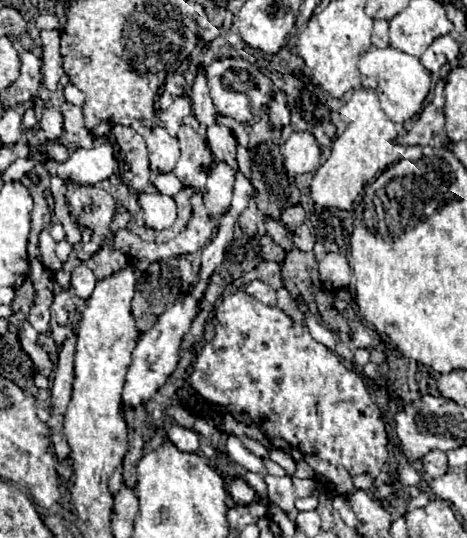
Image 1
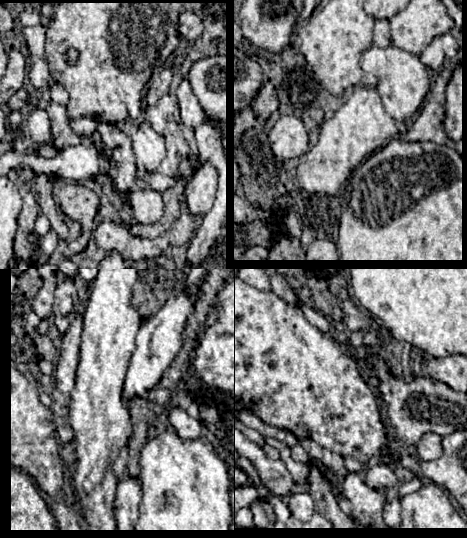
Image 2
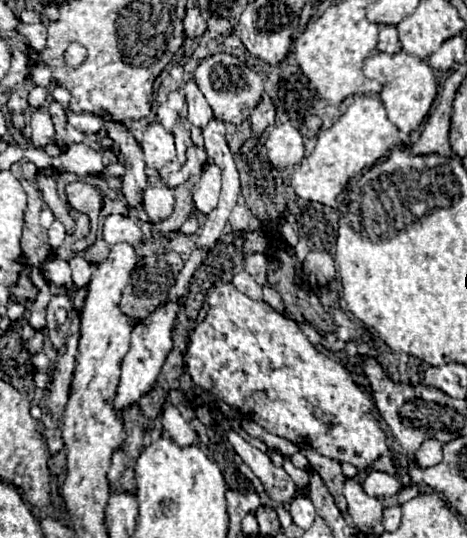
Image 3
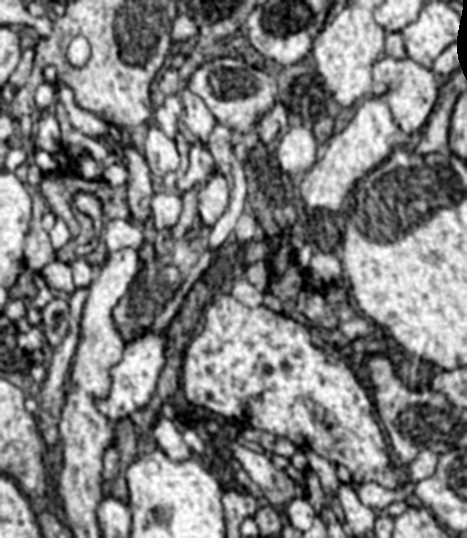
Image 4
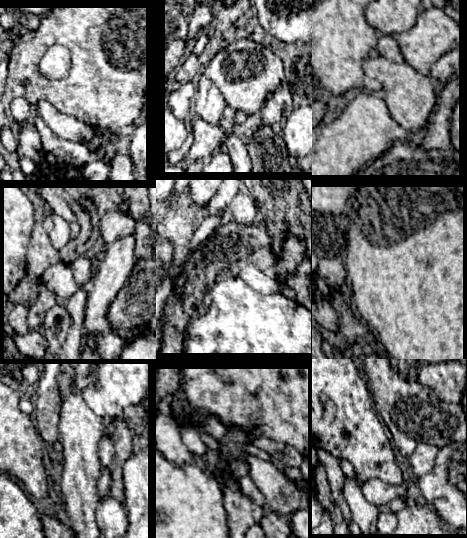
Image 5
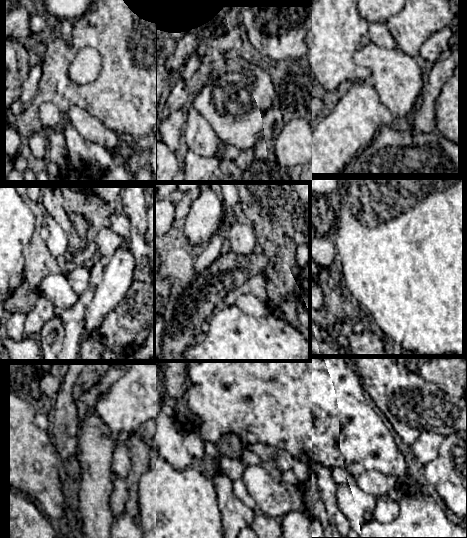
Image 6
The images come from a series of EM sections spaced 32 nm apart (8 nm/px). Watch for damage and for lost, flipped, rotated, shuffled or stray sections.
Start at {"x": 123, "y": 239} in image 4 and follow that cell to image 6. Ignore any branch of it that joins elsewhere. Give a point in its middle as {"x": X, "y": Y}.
{"x": 107, "y": 242}

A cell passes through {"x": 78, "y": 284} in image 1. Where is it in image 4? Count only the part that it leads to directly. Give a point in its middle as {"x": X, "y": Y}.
{"x": 82, "y": 271}

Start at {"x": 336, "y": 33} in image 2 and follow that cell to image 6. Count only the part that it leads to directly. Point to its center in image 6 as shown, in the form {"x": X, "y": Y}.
{"x": 330, "y": 33}

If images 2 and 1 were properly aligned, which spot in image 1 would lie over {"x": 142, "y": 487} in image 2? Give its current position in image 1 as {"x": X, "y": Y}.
{"x": 139, "y": 501}

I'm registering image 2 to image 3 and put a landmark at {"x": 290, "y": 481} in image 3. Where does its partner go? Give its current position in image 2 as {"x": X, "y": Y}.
{"x": 288, "y": 474}

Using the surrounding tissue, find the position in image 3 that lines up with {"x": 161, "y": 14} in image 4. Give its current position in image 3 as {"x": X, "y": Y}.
{"x": 170, "y": 12}

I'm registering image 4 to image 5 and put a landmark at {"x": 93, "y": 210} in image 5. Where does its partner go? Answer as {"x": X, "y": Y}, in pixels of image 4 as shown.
{"x": 95, "y": 213}

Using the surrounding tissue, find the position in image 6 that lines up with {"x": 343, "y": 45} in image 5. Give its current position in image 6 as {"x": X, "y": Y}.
{"x": 336, "y": 39}

